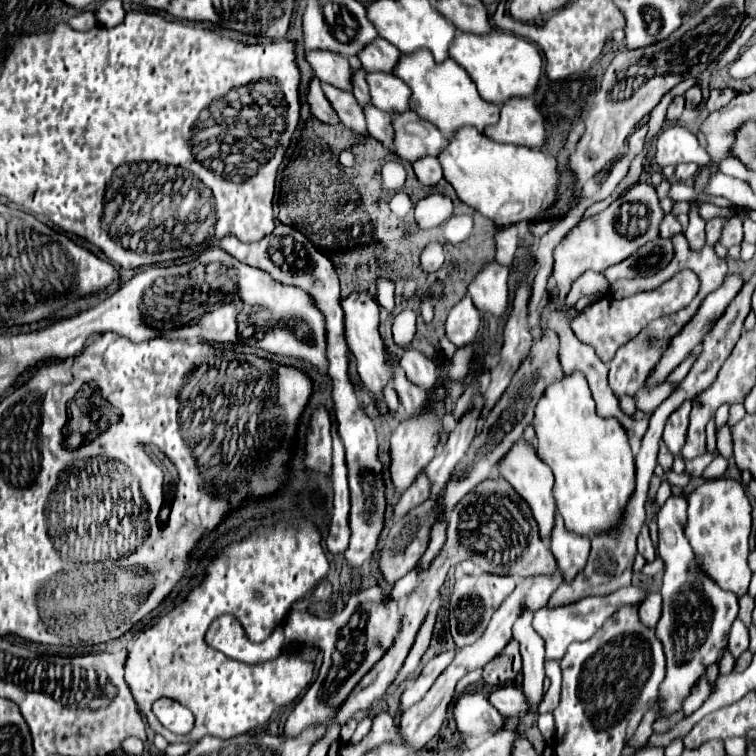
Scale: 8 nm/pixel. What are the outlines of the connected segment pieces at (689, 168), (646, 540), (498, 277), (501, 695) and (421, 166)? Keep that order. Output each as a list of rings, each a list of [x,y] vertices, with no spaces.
[[[678,164],[674,178],[676,178],[678,182],[684,182],[684,180],[688,180],[688,178],[694,178],[698,170],[700,170],[698,164]]]
[[[648,524],[642,526],[642,532],[638,536],[638,552],[648,560],[652,562],[656,558],[656,552],[654,552],[654,546],[652,546],[652,540],[650,540],[650,530],[648,530]]]
[[[498,262],[488,264],[468,286],[474,306],[480,312],[492,314],[496,318],[504,316],[510,306],[510,292],[508,292],[508,268]]]
[[[502,686],[494,690],[488,698],[504,716],[522,718],[532,710],[532,704],[526,700],[522,688],[516,688],[516,686]]]
[[[426,156],[426,158],[418,160],[418,162],[414,162],[412,168],[414,168],[418,180],[422,184],[426,184],[426,186],[434,186],[434,184],[438,184],[444,178],[440,162],[436,158],[432,158],[432,156]]]

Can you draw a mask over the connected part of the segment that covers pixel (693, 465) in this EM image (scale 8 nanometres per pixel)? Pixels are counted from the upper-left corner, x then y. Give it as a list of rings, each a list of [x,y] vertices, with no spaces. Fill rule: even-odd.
[[[714,450],[714,452],[704,452],[702,456],[698,456],[698,458],[694,458],[694,460],[690,460],[688,464],[686,464],[686,470],[688,472],[692,472],[692,476],[694,478],[698,478],[702,472],[704,472],[704,468],[714,460],[718,456],[718,450]]]

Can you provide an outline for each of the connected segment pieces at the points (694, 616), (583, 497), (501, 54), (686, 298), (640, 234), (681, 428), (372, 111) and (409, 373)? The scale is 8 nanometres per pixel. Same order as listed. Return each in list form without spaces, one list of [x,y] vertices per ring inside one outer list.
[[[670,496],[658,514],[658,548],[660,558],[666,562],[662,584],[662,618],[656,626],[656,634],[666,652],[666,678],[660,684],[660,716],[672,714],[682,706],[682,700],[690,694],[696,680],[706,672],[708,664],[722,658],[722,650],[728,644],[728,632],[738,616],[738,596],[722,590],[702,572],[688,572],[694,552],[684,536],[686,524],[686,498]]]
[[[578,372],[546,388],[544,396],[536,406],[536,416],[532,422],[538,438],[538,456],[552,468],[556,478],[554,498],[556,498],[558,512],[564,518],[566,530],[578,536],[594,536],[594,534],[606,534],[616,530],[624,516],[626,504],[634,494],[634,480],[636,480],[634,454],[630,450],[628,436],[622,424],[616,418],[600,418],[596,414],[588,382]]]
[[[500,30],[486,36],[458,34],[450,48],[450,58],[454,58],[470,74],[480,96],[494,104],[502,104],[514,96],[532,96],[542,76],[542,56],[536,44]]]
[[[682,270],[676,276],[672,276],[670,280],[666,280],[662,286],[658,286],[656,290],[638,292],[638,294],[622,298],[622,300],[616,300],[610,294],[606,294],[598,302],[592,302],[584,312],[572,316],[572,332],[576,334],[576,338],[582,344],[592,346],[602,362],[610,362],[614,352],[620,346],[624,346],[630,338],[638,336],[638,332],[642,328],[646,328],[648,322],[652,322],[660,316],[674,314],[680,308],[688,306],[692,302],[692,298],[696,296],[696,292],[698,292],[698,276],[690,270]]]
[[[636,182],[626,194],[614,200],[604,212],[590,216],[582,220],[578,226],[574,226],[554,250],[552,278],[556,280],[560,298],[566,298],[572,282],[586,270],[604,272],[608,266],[614,266],[626,260],[632,252],[636,252],[648,240],[654,240],[654,236],[658,238],[662,218],[664,218],[664,210],[660,208],[654,186],[646,182]]]
[[[686,400],[680,408],[676,408],[668,420],[666,420],[666,428],[664,428],[664,434],[662,434],[662,440],[664,444],[668,446],[668,450],[672,454],[678,454],[684,446],[684,440],[686,440],[686,430],[688,430],[688,414],[690,414],[690,402]]]
[[[372,104],[364,106],[364,114],[368,120],[368,134],[386,144],[386,148],[394,154],[394,144],[390,144],[390,140],[394,138],[394,128],[390,128],[390,114],[374,108]]]
[[[406,348],[400,360],[400,368],[406,372],[406,378],[412,384],[424,388],[426,392],[434,390],[434,384],[438,382],[438,366],[422,352],[414,348]]]

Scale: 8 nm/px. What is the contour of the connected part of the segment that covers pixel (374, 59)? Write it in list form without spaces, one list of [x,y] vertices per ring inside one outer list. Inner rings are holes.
[[[378,38],[372,44],[368,44],[360,54],[360,62],[364,64],[366,72],[392,72],[400,60],[402,52],[394,48],[388,40]]]

